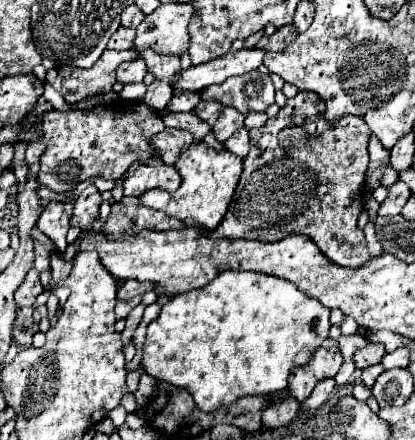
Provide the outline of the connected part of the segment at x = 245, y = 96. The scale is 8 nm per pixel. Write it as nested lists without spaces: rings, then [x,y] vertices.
[[[252,70],[244,76],[228,78],[228,82],[220,86],[208,86],[208,90],[200,92],[204,100],[218,100],[224,106],[234,106],[242,114],[248,112],[266,112],[270,104],[274,104],[274,84],[270,76]]]

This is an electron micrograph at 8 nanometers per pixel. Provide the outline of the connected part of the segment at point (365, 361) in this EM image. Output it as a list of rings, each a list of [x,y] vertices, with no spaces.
[[[368,344],[366,348],[362,348],[354,354],[354,360],[356,360],[358,368],[366,368],[366,366],[378,364],[384,354],[386,354],[386,348],[382,344]]]

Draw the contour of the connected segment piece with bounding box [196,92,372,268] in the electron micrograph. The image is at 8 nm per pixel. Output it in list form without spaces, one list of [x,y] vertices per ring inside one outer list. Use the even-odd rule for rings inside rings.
[[[300,92],[298,96],[290,98],[278,116],[270,118],[266,126],[252,128],[250,152],[244,158],[244,172],[226,216],[214,230],[204,230],[202,226],[196,228],[210,238],[248,238],[260,242],[278,242],[290,234],[302,234],[312,238],[320,252],[334,264],[344,268],[364,266],[372,256],[366,248],[364,232],[358,228],[358,214],[364,210],[360,188],[368,168],[370,130],[362,118],[352,116],[342,118],[330,128],[328,122],[324,122],[325,110],[325,102],[317,94]]]

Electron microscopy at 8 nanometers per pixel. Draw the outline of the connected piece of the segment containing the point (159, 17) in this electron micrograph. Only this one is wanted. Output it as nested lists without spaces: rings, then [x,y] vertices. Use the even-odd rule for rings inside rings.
[[[162,4],[160,8],[156,8],[152,14],[148,14],[144,18],[144,22],[136,28],[136,52],[144,50],[144,46],[156,46],[156,50],[160,50],[160,54],[184,54],[188,50],[190,44],[190,36],[188,36],[188,24],[192,20],[192,16],[196,14],[196,8],[190,4]]]

